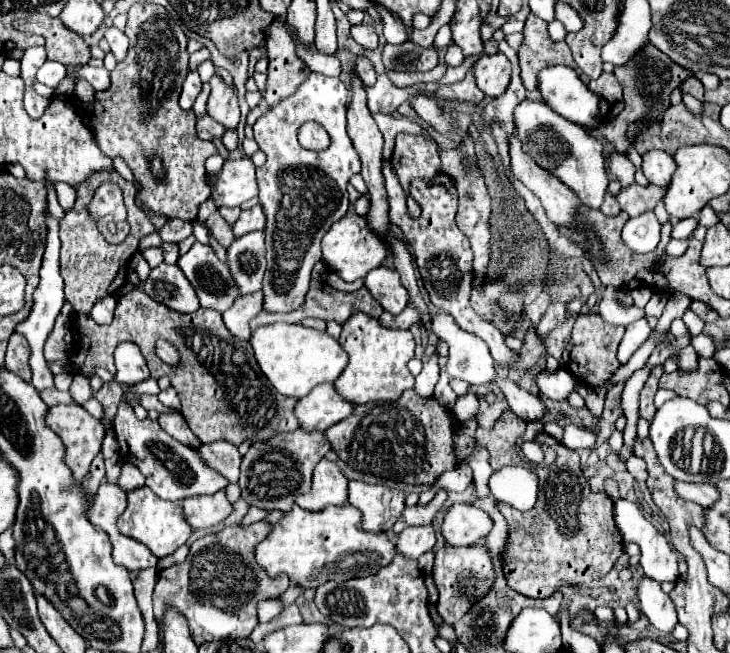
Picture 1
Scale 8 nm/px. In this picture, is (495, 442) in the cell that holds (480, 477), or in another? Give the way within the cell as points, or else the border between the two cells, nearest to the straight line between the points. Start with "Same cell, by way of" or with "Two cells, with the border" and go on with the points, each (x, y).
Two cells, with the border (477, 444), (489, 450), (490, 460), (492, 462), (494, 470)

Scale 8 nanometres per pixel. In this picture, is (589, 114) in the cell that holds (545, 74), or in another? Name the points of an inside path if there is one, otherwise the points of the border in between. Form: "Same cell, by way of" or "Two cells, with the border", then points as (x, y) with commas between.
Same cell, by way of (582, 99)

